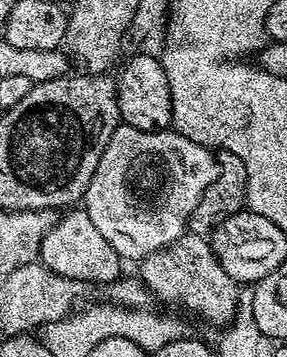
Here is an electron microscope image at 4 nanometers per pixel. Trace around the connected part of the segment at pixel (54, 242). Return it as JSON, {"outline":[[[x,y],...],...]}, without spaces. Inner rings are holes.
{"outline":[[[84,210],[66,211],[54,224],[41,243],[40,263],[50,268],[57,276],[81,281],[82,285],[102,284],[108,286],[122,275],[123,261],[111,242],[99,234]],[[77,211],[77,212],[75,212]],[[66,214],[66,216],[64,216]]]}

